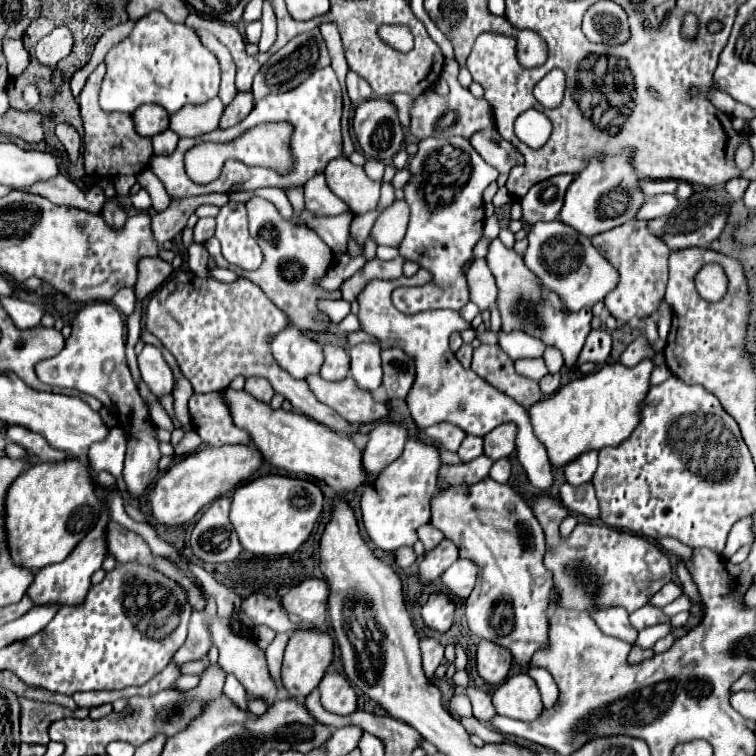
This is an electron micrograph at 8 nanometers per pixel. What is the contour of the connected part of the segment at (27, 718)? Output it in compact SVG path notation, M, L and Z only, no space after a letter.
M19 699L21 703L21 741L47 745L47 729L53 721L65 719L71 715L69 709L57 703L41 703L33 699Z

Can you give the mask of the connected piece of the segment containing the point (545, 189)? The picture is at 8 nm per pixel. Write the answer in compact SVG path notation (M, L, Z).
M563 173L539 181L533 189L529 189L529 193L521 199L523 221L527 225L535 225L539 221L555 221L563 207L563 197L571 181L573 175Z

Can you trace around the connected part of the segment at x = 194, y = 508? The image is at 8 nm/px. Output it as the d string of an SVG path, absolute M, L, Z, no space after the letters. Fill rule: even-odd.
M223 445L203 447L175 463L161 479L157 479L149 501L155 521L163 525L181 525L191 521L205 505L219 495L231 493L239 483L247 481L263 463L263 455L255 445Z

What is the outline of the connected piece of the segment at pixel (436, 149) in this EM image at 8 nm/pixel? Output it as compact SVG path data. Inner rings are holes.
M435 137L423 139L417 155L409 161L409 171L411 179L405 185L405 201L411 207L411 219L399 245L399 255L429 269L433 279L417 289L395 289L393 305L405 315L427 309L459 311L469 301L467 281L461 267L473 257L473 247L483 231L481 195L499 173L481 159L465 137L451 137L451 141Z

